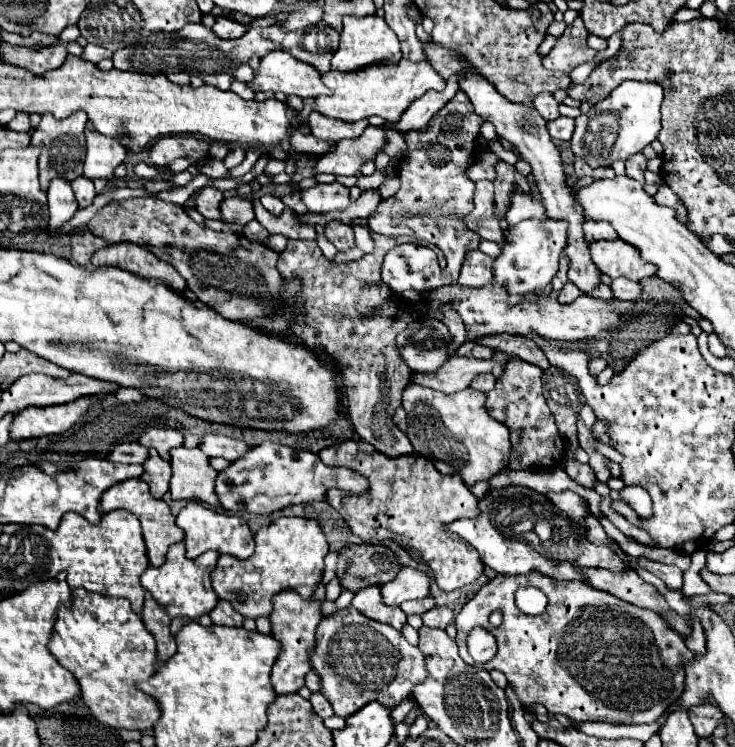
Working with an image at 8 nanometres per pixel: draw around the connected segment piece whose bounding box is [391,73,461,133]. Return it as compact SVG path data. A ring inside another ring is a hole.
M455 73L451 75L445 83L445 89L443 91L427 91L421 99L413 101L411 107L401 115L401 121L391 125L393 129L401 131L401 133L407 133L411 129L421 129L429 123L429 119L445 107L447 101L451 101L455 97L455 93L459 91L459 81L461 81L461 73Z

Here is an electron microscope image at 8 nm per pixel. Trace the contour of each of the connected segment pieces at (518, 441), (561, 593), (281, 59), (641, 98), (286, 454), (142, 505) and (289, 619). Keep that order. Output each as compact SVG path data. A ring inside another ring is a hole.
M509 357L495 387L487 393L489 415L509 427L510 441L519 451L519 459L509 463L509 468L514 468L511 470L553 469L563 461L565 442L555 427L553 415L541 393L541 375L543 371L539 367L519 357Z
M497 575L493 581L483 585L461 609L461 613L455 617L455 623L459 653L467 665L487 671L499 669L505 673L511 689L525 707L541 703L549 713L563 713L579 723L603 721L617 725L639 725L657 721L685 691L685 663L689 663L693 657L693 653L685 647L685 641L673 633L657 613L633 607L631 603L625 603L615 595L603 593L585 583L553 583L553 579L545 579L545 575ZM529 585L547 595L547 609L543 615L525 615L515 605L515 591ZM493 611L503 613L503 623L499 627L489 623L489 615ZM475 625L489 629L497 637L497 655L487 663L475 663L467 651L467 635Z
M271 51L265 57L261 57L261 63L259 63L259 69L255 71L255 79L251 81L251 87L253 89L273 87L275 91L283 91L285 95L299 95L303 99L329 93L329 89L321 83L321 73L315 71L315 67L309 67L299 59L293 59L293 55L289 55L287 51Z
M625 81L621 83L613 95L595 107L591 107L591 113L577 117L575 133L571 137L571 151L575 157L585 159L589 167L611 167L613 161L621 159L627 161L631 155L639 153L643 147L651 145L651 141L657 139L661 131L661 107L663 91L657 83L637 83L637 81Z
M263 443L249 449L245 459L231 463L229 469L221 471L217 477L215 493L221 505L229 511L247 511L255 515L269 515L273 511L285 509L287 505L325 501L329 489L343 489L349 493L365 493L369 481L347 467L327 467L321 459L305 449L287 447L281 443Z
M129 479L129 481L123 481L123 483L115 483L109 487L109 491L105 491L101 495L101 511L107 513L107 511L113 511L113 509L127 509L131 511L139 521L141 521L141 527L143 527L143 539L145 539L145 545L147 545L147 555L149 555L149 563L153 567L161 567L165 563L165 553L171 545L183 541L183 531L177 527L175 523L175 515L171 513L169 505L161 499L153 499L153 495L149 493L149 485L143 483L141 479Z
M281 591L273 597L273 611L271 611L269 619L271 619L273 639L277 639L281 643L277 663L273 665L273 671L271 671L273 691L277 695L297 693L299 687L305 685L303 679L305 679L307 671L311 671L309 655L313 653L313 647L315 647L315 629L317 629L319 621L323 619L321 603L305 601L295 591Z

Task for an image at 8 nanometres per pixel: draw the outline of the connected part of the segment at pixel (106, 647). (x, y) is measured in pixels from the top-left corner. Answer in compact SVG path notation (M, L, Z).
M73 589L71 601L57 607L57 619L47 649L75 675L81 685L83 703L101 725L115 729L137 729L129 725L139 725L139 731L149 731L159 719L157 701L135 687L155 673L155 639L131 611L127 599Z

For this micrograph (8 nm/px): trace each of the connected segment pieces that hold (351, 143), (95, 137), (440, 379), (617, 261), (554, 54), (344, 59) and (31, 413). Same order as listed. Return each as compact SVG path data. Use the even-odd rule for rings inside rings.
M367 127L361 137L345 139L337 143L337 149L333 153L325 153L317 161L315 173L355 175L361 163L367 159L375 159L383 145L385 145L383 127Z
M87 129L87 157L83 175L87 179L109 177L113 179L113 171L123 163L127 155L127 145L123 145L117 137L101 135L95 129Z
M505 353L495 355L493 359L465 359L453 355L433 373L411 373L409 383L417 383L421 387L429 387L441 393L457 393L469 387L469 381L479 373L489 373L493 365L505 365Z
M623 239L597 241L591 243L589 249L597 269L609 275L611 279L627 277L631 281L643 281L657 273L657 267L653 263L643 261L639 251L629 243L625 243Z
M577 17L573 25L565 29L565 33L557 39L555 47L547 57L543 57L543 65L551 71L571 73L577 65L587 63L595 57L595 51L587 45L587 29L583 19Z
M377 15L345 17L341 43L339 43L339 49L333 55L331 69L343 71L343 73L351 73L351 71L367 69L367 67L371 67L375 63L381 63L381 61L389 61L389 63L395 65L395 63L399 63L399 59L401 59L399 39L393 33L393 29L389 29L389 25L385 23L383 17L377 17Z
M77 399L65 405L49 405L49 407L27 407L19 411L11 423L9 435L11 441L35 439L45 435L59 435L69 431L77 421L83 419L93 399Z

